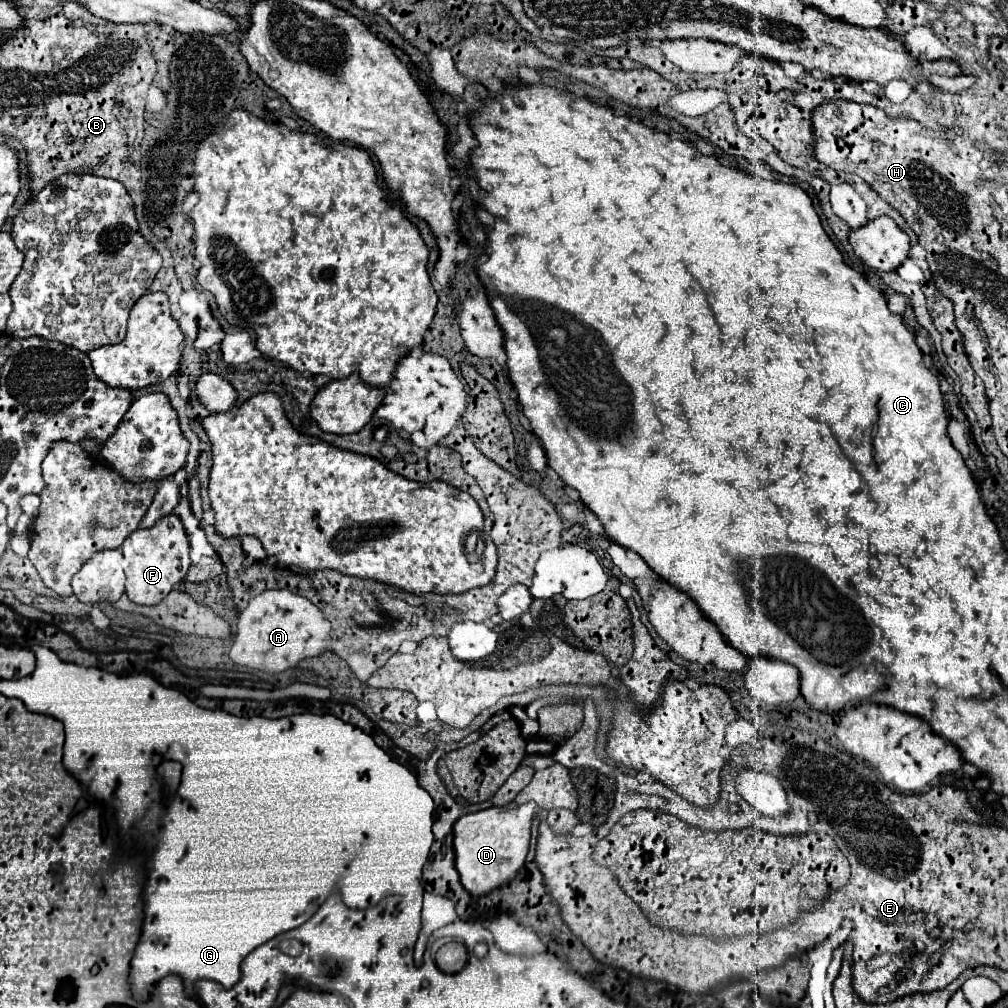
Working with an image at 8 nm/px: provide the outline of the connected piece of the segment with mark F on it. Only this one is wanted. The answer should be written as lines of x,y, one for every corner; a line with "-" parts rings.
167,515
161,523
155,523
149,529
133,531
119,551
125,557
125,591
133,603
155,605
159,603
175,585
185,581
189,571
189,539
183,529
183,523
177,515

